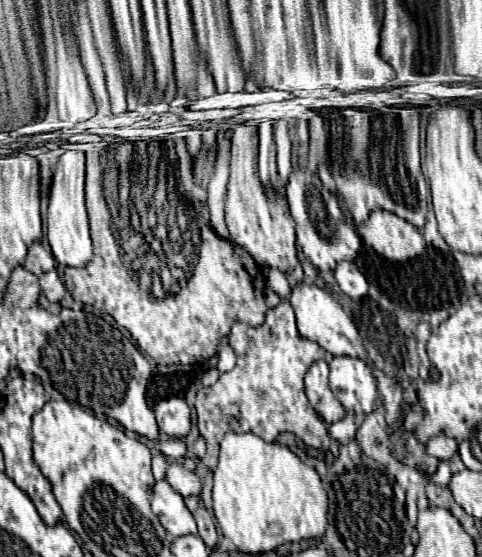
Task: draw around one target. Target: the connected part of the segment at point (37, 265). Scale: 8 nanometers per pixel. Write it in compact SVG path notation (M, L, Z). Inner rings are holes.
M35 242L35 244L29 248L23 266L25 266L29 272L33 272L35 276L41 276L43 272L55 268L55 258L53 258L53 254L47 254L45 248L43 248L39 242Z

